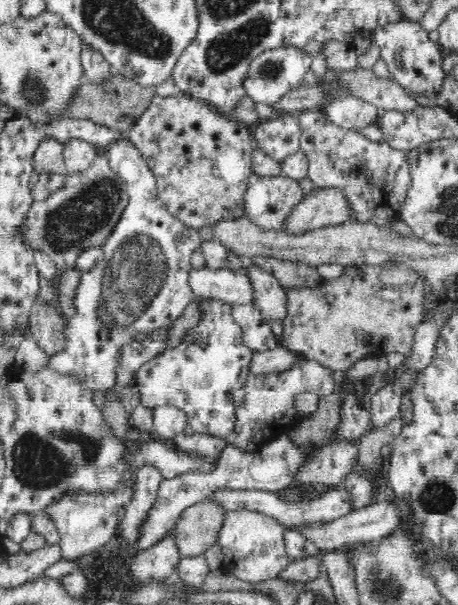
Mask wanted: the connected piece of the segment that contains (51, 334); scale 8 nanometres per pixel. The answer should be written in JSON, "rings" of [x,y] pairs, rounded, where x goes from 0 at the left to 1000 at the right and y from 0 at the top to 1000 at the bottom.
{"rings":[[[76,489],[61,517],[63,557],[72,559],[100,585],[129,580],[140,569],[140,526],[120,501]]]}

